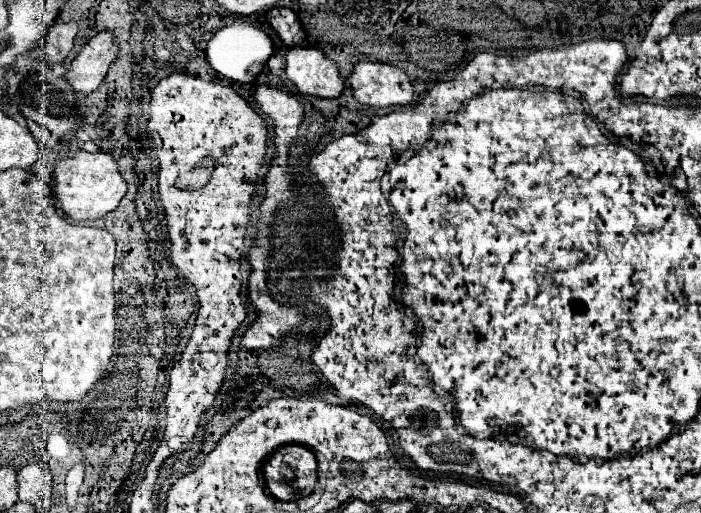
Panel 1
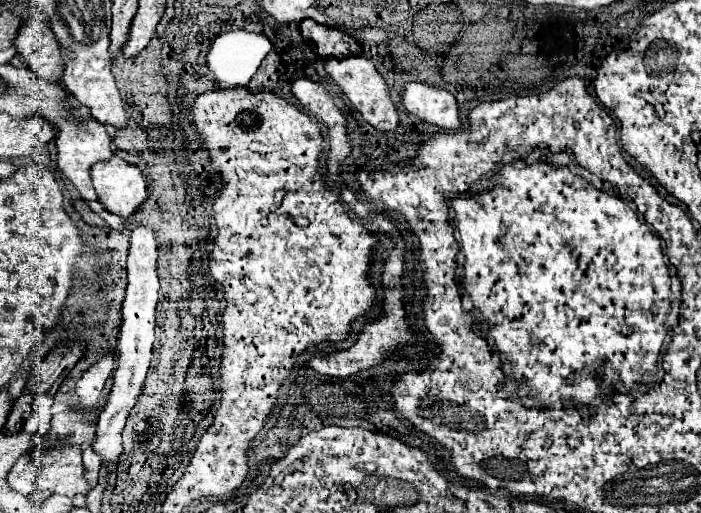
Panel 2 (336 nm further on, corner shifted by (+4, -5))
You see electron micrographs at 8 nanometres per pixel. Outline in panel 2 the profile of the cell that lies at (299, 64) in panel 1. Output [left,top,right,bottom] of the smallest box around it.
[325,56,399,132]

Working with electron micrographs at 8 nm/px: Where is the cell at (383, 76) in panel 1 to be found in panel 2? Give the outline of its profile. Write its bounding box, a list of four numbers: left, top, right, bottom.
[403,82,463,130]

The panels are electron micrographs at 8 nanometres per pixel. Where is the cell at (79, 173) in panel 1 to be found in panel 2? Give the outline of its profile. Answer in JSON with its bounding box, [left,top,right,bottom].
[91,156,147,218]

